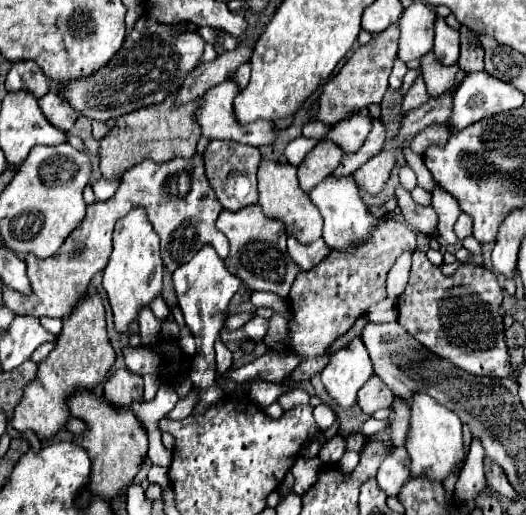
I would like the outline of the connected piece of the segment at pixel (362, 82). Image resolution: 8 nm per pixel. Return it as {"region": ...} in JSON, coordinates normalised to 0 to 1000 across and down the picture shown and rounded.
{"region":[[[747,47],[732,62],[713,66],[702,85],[675,97],[671,109],[648,132],[648,140],[637,144],[614,167],[614,175],[606,183],[606,210],[603,210],[599,233],[637,245],[637,241],[660,233],[660,225],[671,217],[702,210],[705,202],[724,202],[728,183],[736,179],[736,151],[743,144],[747,117],[755,113],[755,97],[759,97],[755,82],[759,82],[759,47]]]}

